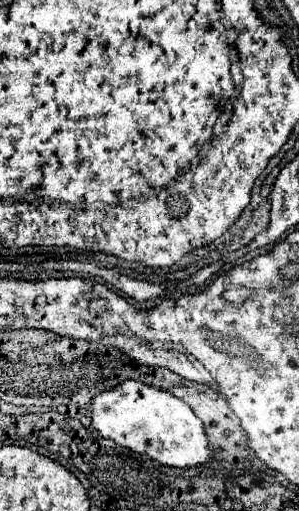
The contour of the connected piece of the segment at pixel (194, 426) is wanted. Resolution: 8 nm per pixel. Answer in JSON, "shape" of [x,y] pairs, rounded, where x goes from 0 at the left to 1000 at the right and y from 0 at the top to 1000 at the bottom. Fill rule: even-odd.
{"shape":[[[411,746],[365,765],[324,769],[304,781],[304,836],[331,843],[338,855],[452,886],[498,890],[565,914],[652,914],[699,902],[712,890],[699,883],[679,826],[639,804],[639,796],[565,765],[472,746]]]}

